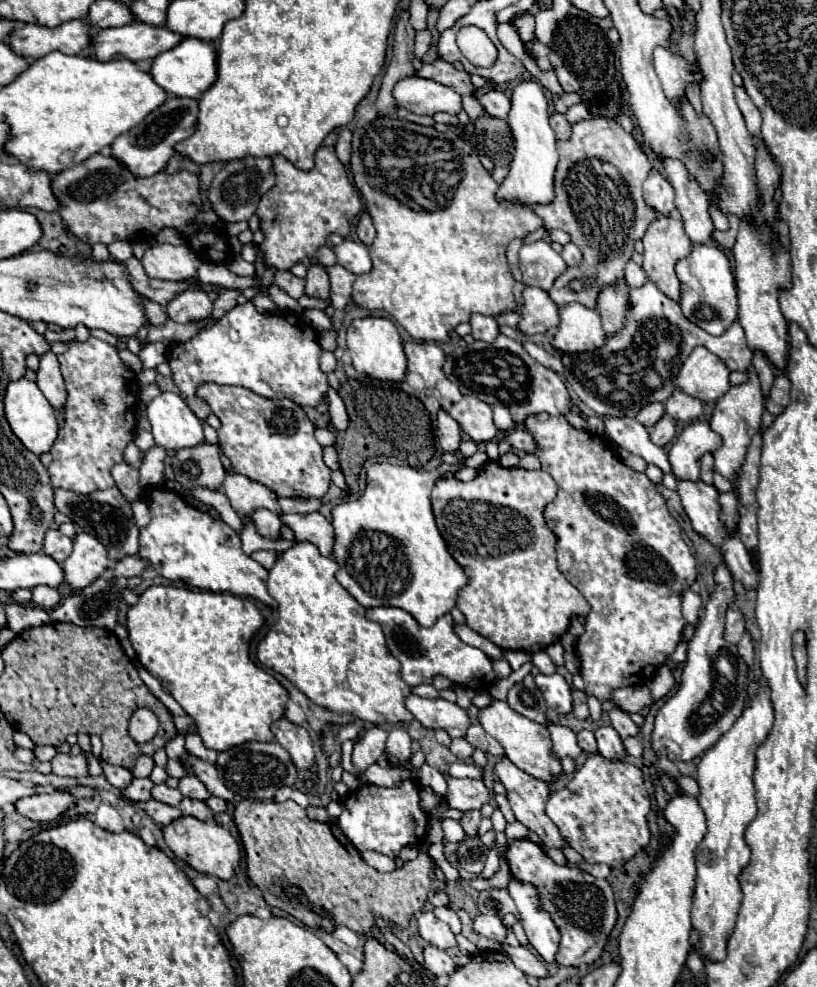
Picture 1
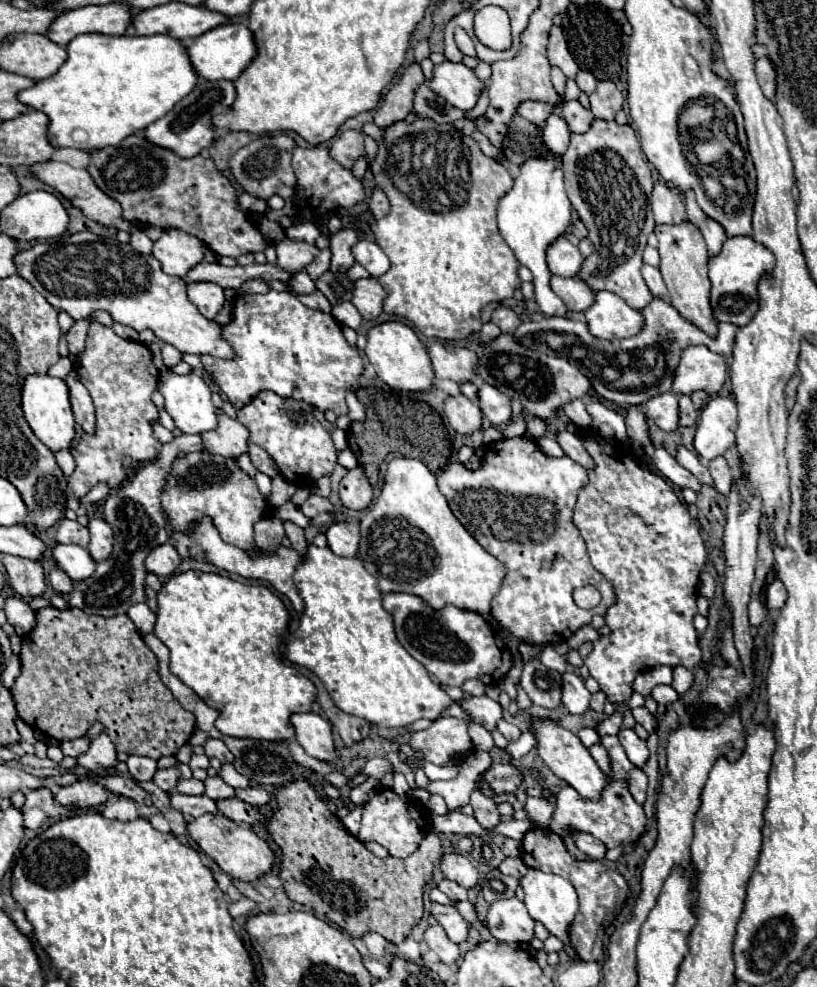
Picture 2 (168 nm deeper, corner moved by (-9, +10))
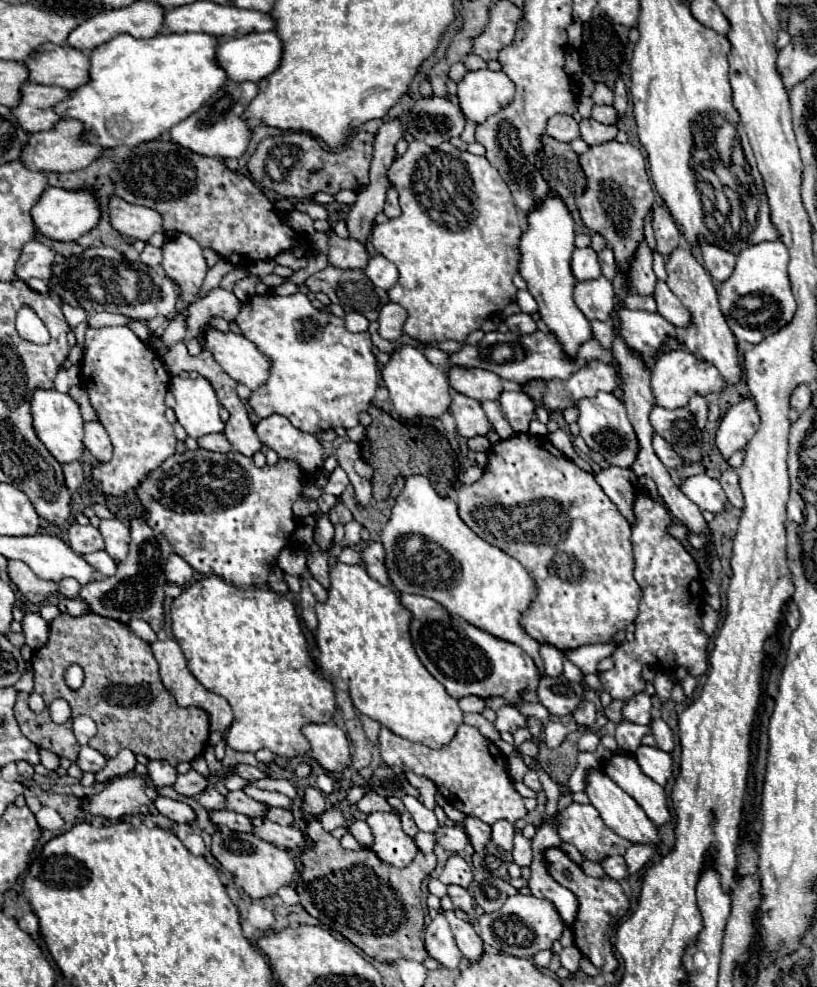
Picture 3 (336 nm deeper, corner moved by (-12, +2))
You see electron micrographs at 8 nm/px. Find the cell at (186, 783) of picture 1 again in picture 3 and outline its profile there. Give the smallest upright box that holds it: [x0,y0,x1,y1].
[224,790,266,816]

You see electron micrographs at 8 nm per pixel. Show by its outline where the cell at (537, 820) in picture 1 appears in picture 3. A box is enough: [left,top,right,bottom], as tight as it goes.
[600,856,628,880]

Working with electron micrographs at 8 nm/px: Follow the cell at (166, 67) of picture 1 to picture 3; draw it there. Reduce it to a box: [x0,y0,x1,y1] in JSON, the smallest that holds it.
[216,32,282,82]

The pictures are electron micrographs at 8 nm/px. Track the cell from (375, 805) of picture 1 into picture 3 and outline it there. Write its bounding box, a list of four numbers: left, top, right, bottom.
[366,812,418,868]

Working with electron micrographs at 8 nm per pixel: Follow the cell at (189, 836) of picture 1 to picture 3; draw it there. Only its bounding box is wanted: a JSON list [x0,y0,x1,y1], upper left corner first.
[210,830,296,898]

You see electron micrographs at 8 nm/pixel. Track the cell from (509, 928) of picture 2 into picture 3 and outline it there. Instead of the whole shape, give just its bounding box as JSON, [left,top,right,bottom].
[478,894,564,958]

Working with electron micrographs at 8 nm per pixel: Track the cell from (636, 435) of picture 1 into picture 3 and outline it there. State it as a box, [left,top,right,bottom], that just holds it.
[680,476,728,514]

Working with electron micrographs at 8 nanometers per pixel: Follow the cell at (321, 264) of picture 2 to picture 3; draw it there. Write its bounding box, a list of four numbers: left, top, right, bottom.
[328,230,368,268]

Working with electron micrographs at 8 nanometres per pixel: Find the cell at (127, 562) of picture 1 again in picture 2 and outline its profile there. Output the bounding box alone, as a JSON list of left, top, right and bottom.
[145,542,181,578]

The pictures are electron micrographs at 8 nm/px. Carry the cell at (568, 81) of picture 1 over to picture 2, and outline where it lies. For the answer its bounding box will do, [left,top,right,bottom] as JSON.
[577,72,597,94]

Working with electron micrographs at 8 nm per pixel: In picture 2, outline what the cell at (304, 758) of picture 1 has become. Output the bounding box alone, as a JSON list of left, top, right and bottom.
[291,712,339,762]

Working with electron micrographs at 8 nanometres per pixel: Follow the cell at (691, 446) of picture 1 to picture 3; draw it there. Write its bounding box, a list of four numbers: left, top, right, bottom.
[716,398,758,460]

